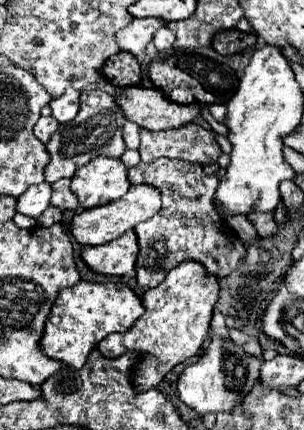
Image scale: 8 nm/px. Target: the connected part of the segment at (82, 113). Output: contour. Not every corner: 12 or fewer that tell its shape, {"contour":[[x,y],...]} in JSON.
{"contour":[[80,93],[74,121],[46,143],[46,181],[98,155],[120,159],[128,119],[114,95]]}

